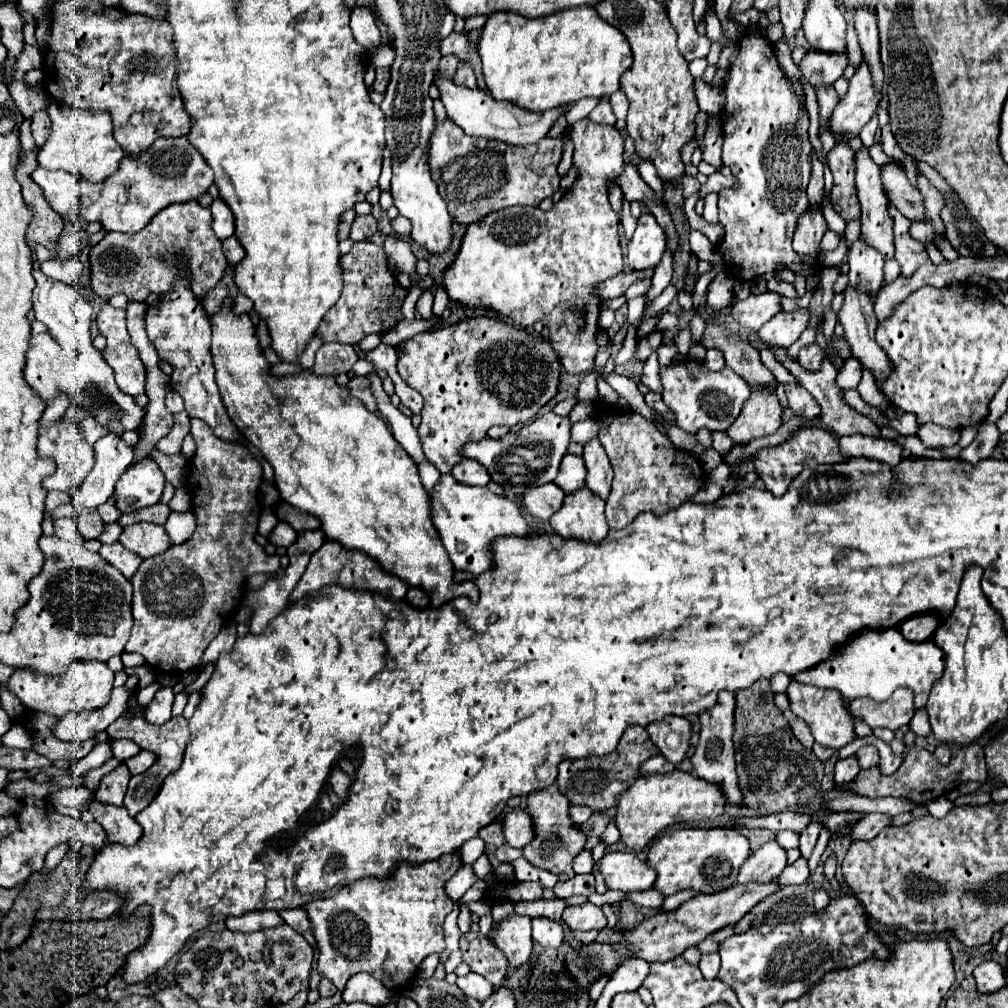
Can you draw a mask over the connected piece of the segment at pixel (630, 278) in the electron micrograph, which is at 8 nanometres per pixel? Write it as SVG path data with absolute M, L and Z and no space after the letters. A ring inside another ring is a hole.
M650 268L650 270L642 270L642 272L632 270L630 274L620 272L618 276L612 276L610 280L602 282L602 286L598 286L598 294L600 294L600 298L602 298L602 300L618 298L618 296L622 296L622 294L628 290L628 286L630 286L630 284L634 284L634 282L636 282L636 280L640 280L640 278L652 278L652 274L654 274L654 270L652 270L652 268Z

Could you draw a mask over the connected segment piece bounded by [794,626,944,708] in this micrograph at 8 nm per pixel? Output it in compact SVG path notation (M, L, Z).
M896 626L888 630L870 630L864 628L856 632L848 644L844 644L832 658L816 664L810 670L796 674L796 682L812 684L818 688L836 688L842 692L844 700L854 700L860 696L870 696L874 700L886 700L900 686L908 686L914 690L916 708L926 706L930 688L936 678L944 672L944 654L942 650L926 642L908 642Z

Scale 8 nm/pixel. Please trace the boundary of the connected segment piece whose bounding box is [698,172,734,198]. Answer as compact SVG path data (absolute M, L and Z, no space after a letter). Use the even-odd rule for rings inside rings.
M720 172L708 176L708 180L700 186L698 190L698 198L704 198L708 192L718 192L722 186L732 186L734 184L734 178L732 176L722 176Z

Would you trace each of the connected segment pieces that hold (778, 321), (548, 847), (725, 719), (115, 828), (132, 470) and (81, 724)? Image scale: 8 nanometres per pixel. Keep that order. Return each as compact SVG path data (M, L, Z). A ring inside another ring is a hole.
M796 308L792 312L778 312L766 326L758 330L758 336L766 346L792 346L806 330L810 320L808 308Z
M552 784L544 790L536 790L536 792L528 794L526 810L534 818L536 838L524 848L524 858L528 862L532 862L534 866L538 866L538 868L550 870L552 874L568 874L572 878L574 876L572 862L582 852L582 848L586 844L586 834L570 820L570 812L568 812L570 802L568 802L568 798L558 790L556 784Z
M722 690L712 708L698 714L700 718L700 740L696 744L692 764L698 778L706 782L716 782L724 792L724 798L732 806L744 806L742 790L738 786L736 762L734 762L734 746L732 746L732 730L734 730L734 694Z
M92 802L88 806L94 820L104 828L108 842L116 844L136 844L142 836L142 826L124 810L124 806L112 806L102 802Z
M144 458L128 466L128 470L116 482L114 490L116 508L122 514L130 514L160 502L164 482L166 478L162 470L150 458Z
M126 686L114 688L110 702L106 706L96 708L96 710L72 712L72 714L60 718L54 734L60 740L68 740L68 742L92 738L96 732L106 730L112 722L116 722L128 710L128 702L130 702L132 694L134 692L128 690Z

